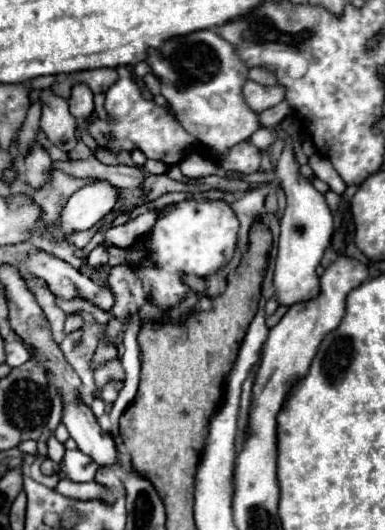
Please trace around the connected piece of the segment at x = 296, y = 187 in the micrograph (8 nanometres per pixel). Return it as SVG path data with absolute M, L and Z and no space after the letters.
M291 143L285 145L275 174L269 172L257 172L251 175L241 175L235 172L223 171L221 167L217 167L209 157L205 157L203 153L191 153L187 155L181 163L179 169L183 171L185 177L205 177L205 175L218 175L224 178L237 179L244 181L250 187L254 183L263 183L277 181L281 185L281 189L287 195L287 209L285 215L281 219L281 235L279 235L279 251L277 251L277 265L275 265L275 277L273 277L273 285L275 285L275 293L281 305L293 305L305 299L311 299L317 295L319 291L319 279L317 279L317 265L323 257L325 247L331 241L331 233L333 233L333 215L331 209L325 203L325 195L319 193L311 181L303 179L299 175L299 163L293 155L293 147Z

